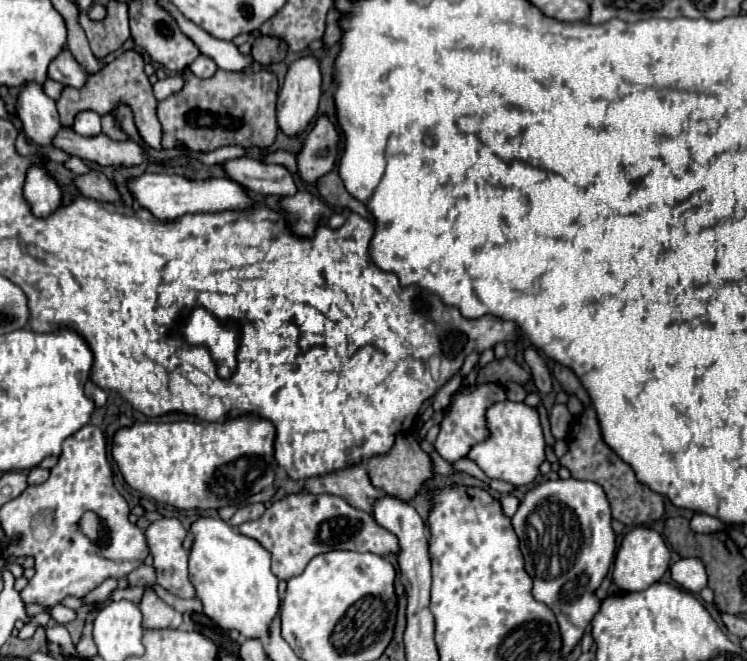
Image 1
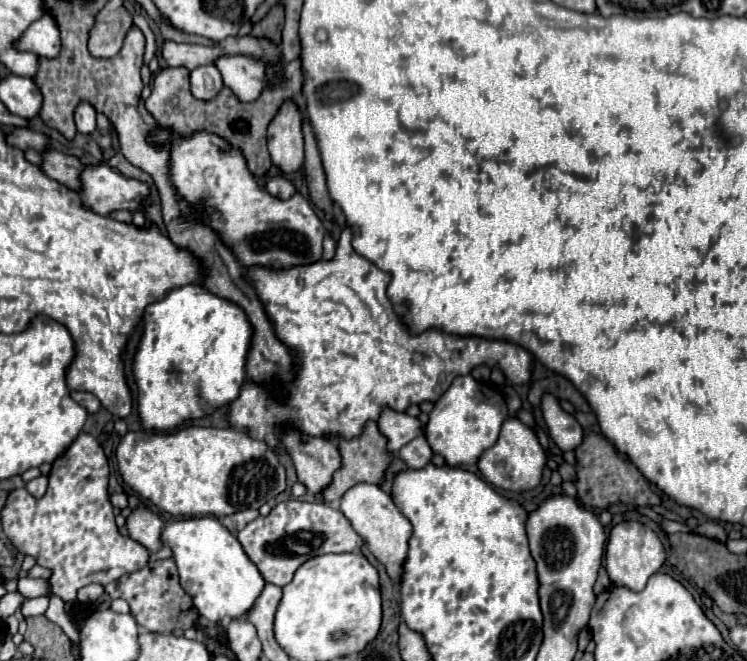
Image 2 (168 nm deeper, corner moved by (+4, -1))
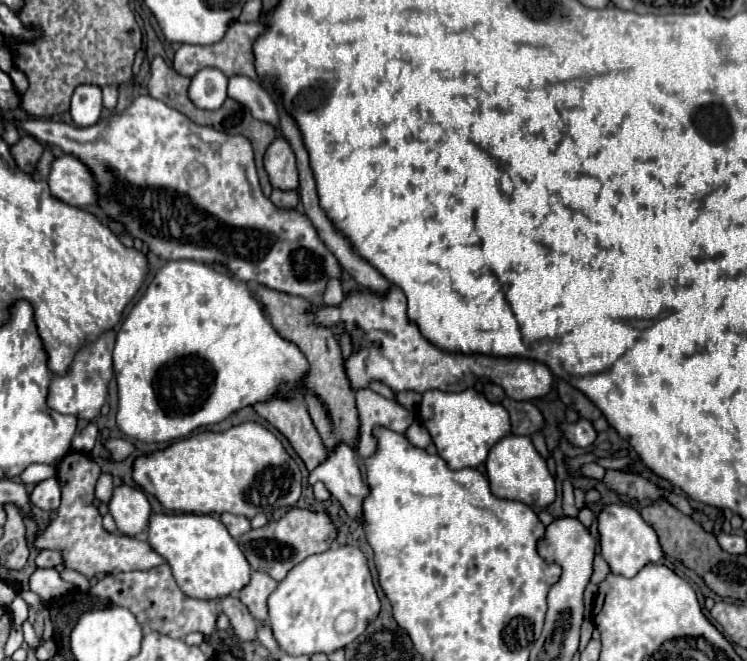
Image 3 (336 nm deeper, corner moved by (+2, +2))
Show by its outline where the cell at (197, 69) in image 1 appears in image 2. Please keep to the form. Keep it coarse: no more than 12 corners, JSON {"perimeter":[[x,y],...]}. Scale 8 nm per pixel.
{"perimeter":[[214,64],[190,72],[190,90],[212,100],[224,88]]}

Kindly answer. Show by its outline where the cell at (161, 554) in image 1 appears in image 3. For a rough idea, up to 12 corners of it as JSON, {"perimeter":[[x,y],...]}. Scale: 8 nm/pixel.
{"perimeter":[[116,487],[108,507],[124,535],[148,531],[152,507],[140,489]]}

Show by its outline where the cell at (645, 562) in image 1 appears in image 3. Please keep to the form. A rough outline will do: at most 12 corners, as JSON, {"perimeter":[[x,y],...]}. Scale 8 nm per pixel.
{"perimeter":[[626,505],[598,515],[600,555],[634,577],[664,557],[656,531]]}

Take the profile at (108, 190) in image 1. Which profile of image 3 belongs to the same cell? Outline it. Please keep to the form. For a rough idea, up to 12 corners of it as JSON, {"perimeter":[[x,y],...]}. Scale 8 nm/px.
{"perimeter":[[24,135],[10,147],[16,163],[26,173],[36,171],[44,145]]}

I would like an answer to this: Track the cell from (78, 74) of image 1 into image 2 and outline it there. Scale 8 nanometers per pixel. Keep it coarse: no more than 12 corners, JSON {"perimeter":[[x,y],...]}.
{"perimeter":[[50,14],[14,40],[20,52],[56,58],[60,32]]}

